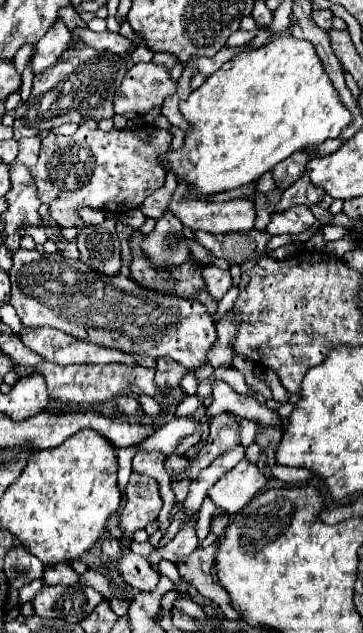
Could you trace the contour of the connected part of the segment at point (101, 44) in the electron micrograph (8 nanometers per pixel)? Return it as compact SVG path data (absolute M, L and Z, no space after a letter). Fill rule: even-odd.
M78 28L72 32L72 42L70 46L76 42L76 40L84 40L88 46L96 48L96 50L112 50L120 56L126 56L126 52L132 48L132 40L128 40L126 36L118 34L118 32L110 32L110 30L104 30L104 32L92 32L90 28Z

